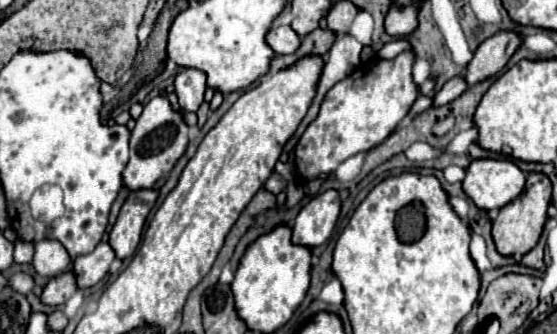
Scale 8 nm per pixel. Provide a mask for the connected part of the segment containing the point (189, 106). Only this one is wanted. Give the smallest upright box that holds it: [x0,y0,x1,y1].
[175,69,207,111]

